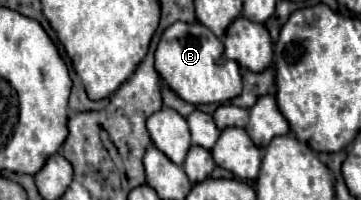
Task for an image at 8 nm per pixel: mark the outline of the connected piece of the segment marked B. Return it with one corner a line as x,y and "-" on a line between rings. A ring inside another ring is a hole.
175,22
171,24
157,46
155,70
169,88
189,104
221,104
241,94
241,68
233,60
221,60
225,54
223,42
203,24

